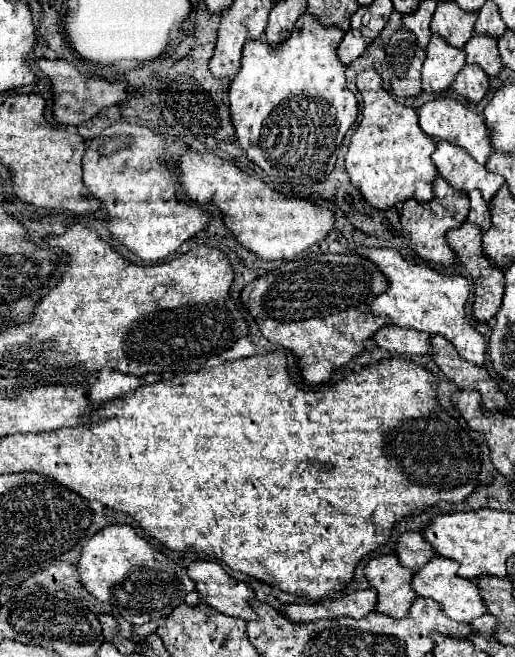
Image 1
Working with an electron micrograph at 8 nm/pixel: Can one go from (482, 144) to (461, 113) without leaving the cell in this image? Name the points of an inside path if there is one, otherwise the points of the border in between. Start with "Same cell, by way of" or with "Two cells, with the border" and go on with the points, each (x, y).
Same cell, by way of (481, 147), (465, 140)

